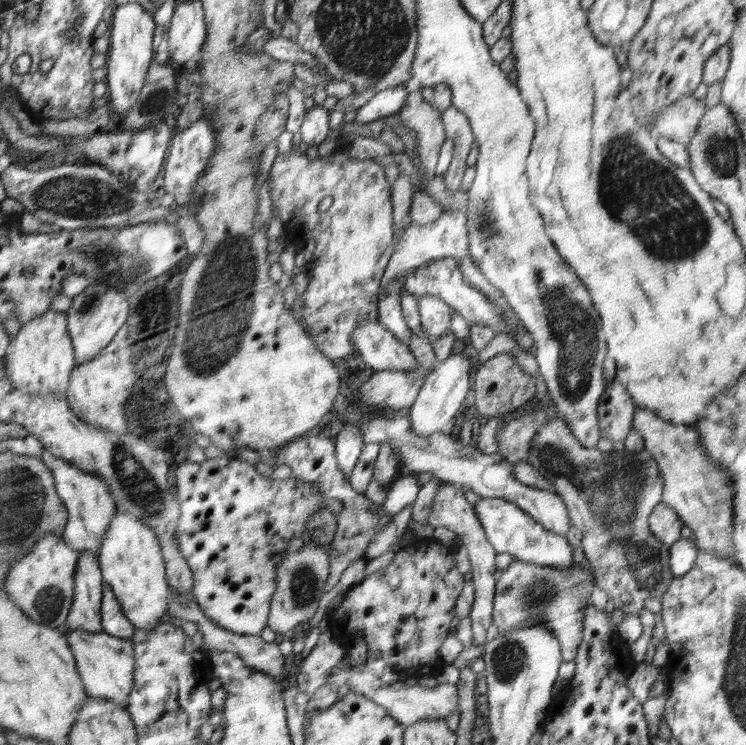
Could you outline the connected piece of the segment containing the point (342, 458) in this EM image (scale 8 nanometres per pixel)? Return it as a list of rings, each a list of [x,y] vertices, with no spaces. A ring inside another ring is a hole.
[[[344,423],[336,436],[336,441],[334,441],[335,458],[339,470],[345,475],[347,480],[358,461],[364,445],[363,442],[361,431],[354,424]]]

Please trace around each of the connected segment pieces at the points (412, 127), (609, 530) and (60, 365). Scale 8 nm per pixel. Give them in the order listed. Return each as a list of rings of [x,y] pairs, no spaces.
[[[414,88],[407,96],[406,105],[399,111],[399,119],[419,141],[419,154],[422,166],[429,178],[434,175],[434,168],[439,158],[439,152],[445,141],[443,112],[433,108],[423,100],[419,88]]]
[[[549,417],[534,436],[528,463],[541,472],[555,487],[554,493],[562,498],[569,515],[569,522],[582,532],[582,547],[586,560],[590,562],[595,585],[604,589],[615,608],[620,608],[625,616],[640,614],[648,598],[659,601],[675,580],[669,565],[669,546],[660,542],[649,530],[649,517],[661,502],[663,481],[656,462],[650,454],[632,455],[622,446],[611,453],[602,453],[596,448],[581,446],[572,435],[564,420]]]
[[[48,310],[31,321],[22,323],[18,333],[8,343],[6,354],[6,375],[11,386],[30,395],[60,395],[69,392],[70,378],[76,364],[76,350],[68,329],[68,316]]]

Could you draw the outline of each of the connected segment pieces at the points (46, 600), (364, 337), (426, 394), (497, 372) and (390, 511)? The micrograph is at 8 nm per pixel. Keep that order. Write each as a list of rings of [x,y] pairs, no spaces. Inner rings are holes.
[[[48,534],[38,540],[37,546],[30,547],[26,555],[14,559],[4,583],[5,591],[30,619],[50,628],[63,628],[73,606],[79,558],[80,553],[66,544],[62,536]]]
[[[379,319],[366,320],[352,331],[352,346],[358,350],[357,362],[375,371],[388,369],[414,371],[418,362],[404,343]]]
[[[471,350],[452,354],[436,364],[434,370],[426,375],[418,396],[410,406],[408,415],[414,435],[430,436],[430,433],[440,431],[449,433],[451,431],[454,417],[460,414],[463,400],[471,390],[470,368],[472,368],[473,359],[475,359],[475,356]]]
[[[511,352],[499,353],[482,364],[478,363],[477,366],[472,390],[475,394],[476,408],[482,410],[484,417],[501,416],[525,404],[527,398],[535,394],[535,379],[521,370],[521,365]]]
[[[417,474],[404,476],[404,478],[398,478],[384,490],[386,498],[381,505],[388,515],[396,515],[409,504],[414,504],[420,488],[417,480]]]

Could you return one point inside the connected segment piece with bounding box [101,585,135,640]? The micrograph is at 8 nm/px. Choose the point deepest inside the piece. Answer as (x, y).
(115, 623)

